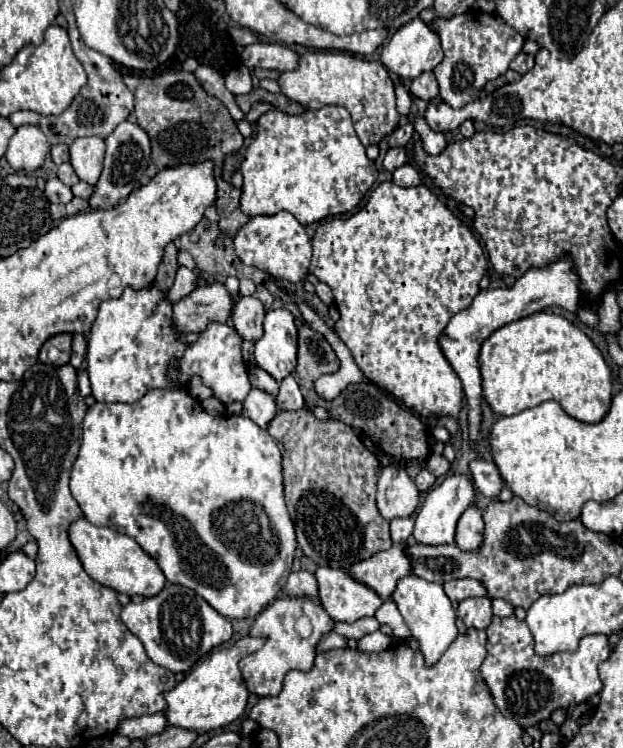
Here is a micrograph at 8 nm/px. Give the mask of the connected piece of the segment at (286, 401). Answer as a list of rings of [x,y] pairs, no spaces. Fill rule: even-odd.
[[[288,376],[280,382],[280,390],[276,394],[276,406],[280,412],[295,411],[304,407],[304,398],[292,376]]]

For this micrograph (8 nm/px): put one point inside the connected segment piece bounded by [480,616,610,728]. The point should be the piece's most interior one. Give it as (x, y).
(525, 687)

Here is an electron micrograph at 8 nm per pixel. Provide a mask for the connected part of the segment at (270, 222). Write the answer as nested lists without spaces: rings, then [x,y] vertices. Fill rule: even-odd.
[[[278,212],[272,216],[254,216],[250,218],[234,236],[234,248],[238,258],[248,264],[256,266],[278,280],[300,282],[308,274],[308,266],[312,260],[312,244],[304,230],[304,226],[290,214]]]

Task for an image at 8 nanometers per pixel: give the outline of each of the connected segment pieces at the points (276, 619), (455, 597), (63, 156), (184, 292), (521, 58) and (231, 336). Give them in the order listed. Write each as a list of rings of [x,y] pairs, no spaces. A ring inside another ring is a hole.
[[[278,598],[274,600],[254,620],[248,632],[248,636],[252,638],[264,638],[264,646],[240,662],[242,678],[244,678],[244,684],[248,686],[248,692],[258,698],[280,694],[284,674],[288,674],[290,670],[312,670],[312,662],[316,660],[318,646],[322,638],[330,634],[332,630],[334,630],[334,620],[328,616],[328,612],[320,606],[316,598]],[[300,616],[308,616],[312,622],[312,634],[308,638],[298,636],[298,632],[294,630],[294,624]]]
[[[464,578],[464,580],[450,580],[444,584],[444,592],[452,602],[460,602],[466,600],[470,596],[484,596],[486,590],[478,580],[472,578]]]
[[[56,144],[56,146],[50,146],[50,156],[54,160],[56,166],[60,166],[62,162],[68,162],[70,156],[68,156],[68,144]]]
[[[180,266],[178,274],[176,274],[176,280],[174,280],[174,286],[168,292],[168,300],[178,302],[184,296],[188,296],[190,292],[194,292],[196,288],[198,288],[198,274]]]
[[[520,52],[512,62],[510,62],[510,68],[520,72],[520,74],[526,74],[530,72],[534,66],[534,56],[532,54],[526,54],[526,52]]]
[[[210,324],[204,332],[200,332],[198,342],[190,344],[186,350],[184,358],[178,362],[180,372],[172,372],[172,380],[180,380],[182,384],[188,384],[188,380],[198,374],[206,386],[214,390],[214,398],[218,398],[224,404],[230,402],[244,402],[246,394],[250,392],[250,382],[248,382],[248,372],[240,354],[240,342],[242,338],[238,332],[226,324]]]

